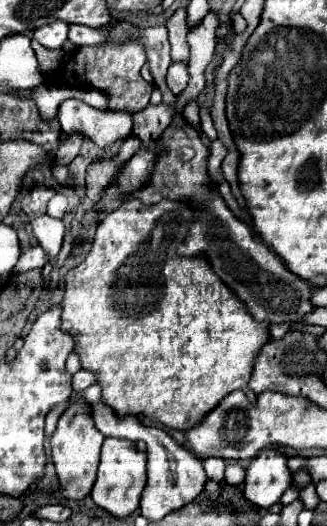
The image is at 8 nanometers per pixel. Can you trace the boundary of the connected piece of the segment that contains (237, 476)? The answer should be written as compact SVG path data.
M229 463L225 469L225 481L229 485L241 485L245 481L245 467L239 463Z

